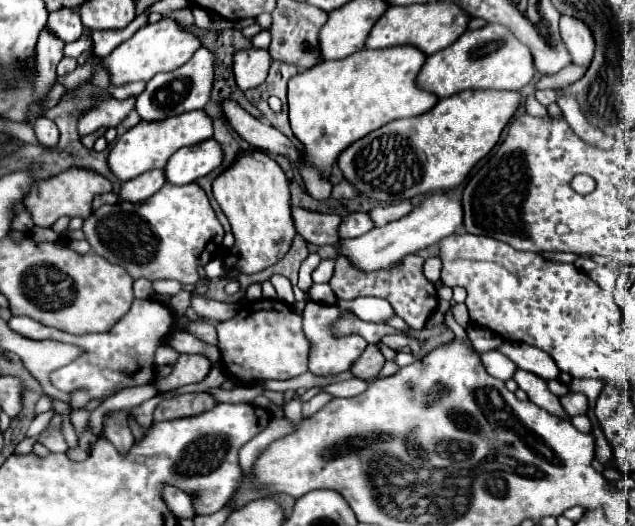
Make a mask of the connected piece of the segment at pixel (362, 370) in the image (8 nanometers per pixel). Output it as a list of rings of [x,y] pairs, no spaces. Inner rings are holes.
[[[367,345],[367,349],[361,353],[361,357],[353,361],[349,371],[359,379],[369,379],[369,377],[377,375],[383,369],[383,365],[385,365],[385,357],[379,351],[379,347]]]

